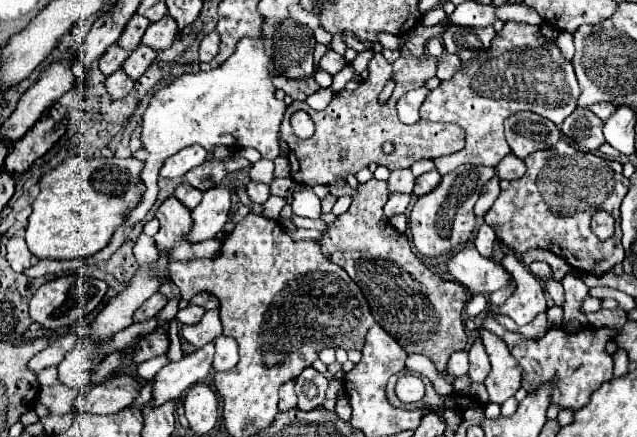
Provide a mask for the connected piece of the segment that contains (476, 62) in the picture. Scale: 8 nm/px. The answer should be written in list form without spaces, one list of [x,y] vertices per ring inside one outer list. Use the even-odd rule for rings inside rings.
[[[513,21],[505,23],[503,31],[495,35],[485,55],[463,63],[461,71],[457,71],[453,79],[443,81],[437,89],[433,89],[421,105],[421,119],[451,121],[461,125],[467,133],[467,143],[461,151],[434,159],[436,169],[444,176],[465,163],[497,167],[499,161],[511,153],[503,133],[503,121],[509,115],[525,109],[539,111],[539,115],[547,117],[555,125],[561,125],[563,119],[575,111],[577,95],[579,85],[573,65],[561,57],[557,45],[547,41],[539,27]],[[503,95],[543,95],[543,103],[517,101]]]

